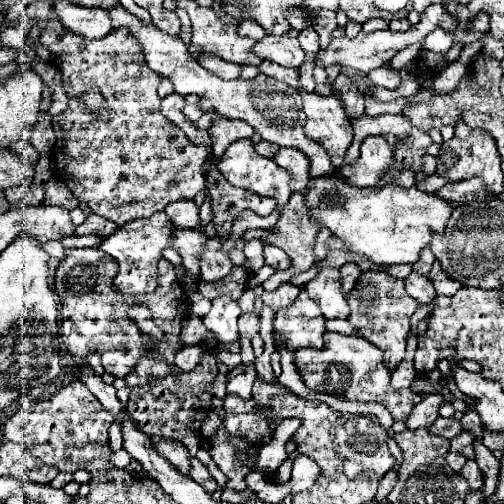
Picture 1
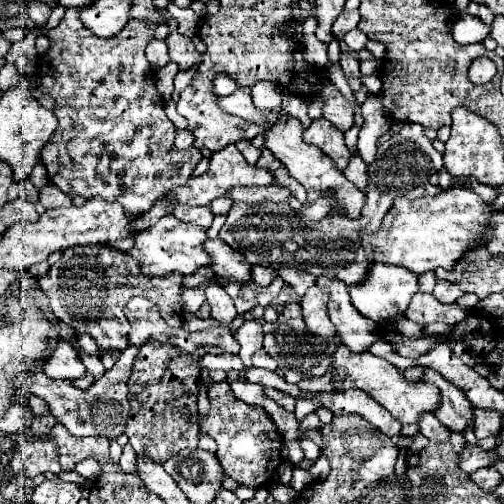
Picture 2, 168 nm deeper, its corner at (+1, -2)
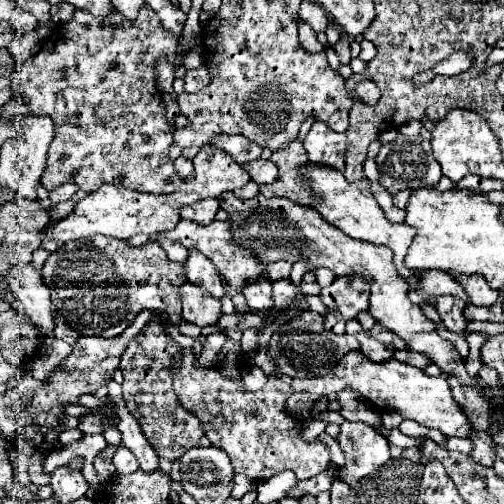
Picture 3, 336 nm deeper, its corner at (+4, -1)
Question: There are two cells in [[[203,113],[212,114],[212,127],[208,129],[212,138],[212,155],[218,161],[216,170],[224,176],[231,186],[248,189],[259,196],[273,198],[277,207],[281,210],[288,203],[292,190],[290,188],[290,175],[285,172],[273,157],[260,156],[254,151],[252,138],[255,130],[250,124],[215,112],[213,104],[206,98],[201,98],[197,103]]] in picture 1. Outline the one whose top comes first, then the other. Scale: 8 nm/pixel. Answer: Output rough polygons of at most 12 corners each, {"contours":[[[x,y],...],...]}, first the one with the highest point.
{"contours":[[[200,97],[197,105],[212,114],[212,155],[221,160],[229,144],[250,139],[250,124],[216,113]],[[251,139],[225,148],[216,170],[231,186],[273,198],[281,210],[290,175]]]}

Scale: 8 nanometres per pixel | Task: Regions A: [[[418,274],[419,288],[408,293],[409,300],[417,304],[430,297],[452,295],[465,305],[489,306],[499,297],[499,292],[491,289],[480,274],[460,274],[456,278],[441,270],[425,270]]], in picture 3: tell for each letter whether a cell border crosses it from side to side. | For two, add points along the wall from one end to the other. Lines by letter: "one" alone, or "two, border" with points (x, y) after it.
A: two, border (454, 279), (461, 284), (471, 303)

